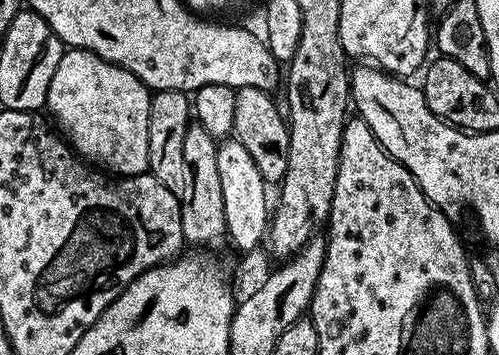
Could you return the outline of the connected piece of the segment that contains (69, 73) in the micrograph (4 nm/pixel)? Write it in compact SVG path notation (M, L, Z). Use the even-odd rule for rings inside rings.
M65 48L62 59L58 59L58 68L54 71L54 79L50 79L50 91L48 92L47 112L52 112L51 120L54 122L55 128L59 130L65 141L72 146L73 150L85 162L91 163L93 166L99 167L101 170L107 171L112 175L122 177L136 177L139 173L149 172L148 168L148 124L150 123L150 103L152 102L152 93L144 82L136 78L133 73L126 71L121 65L110 63L106 59L102 59L96 53L92 53L89 49L73 49Z

